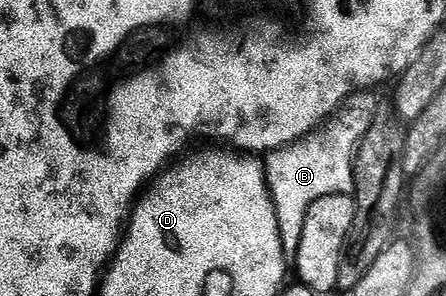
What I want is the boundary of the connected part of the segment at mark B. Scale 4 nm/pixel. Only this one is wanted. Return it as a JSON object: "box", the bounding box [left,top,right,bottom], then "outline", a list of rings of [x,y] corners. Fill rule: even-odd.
{"box":[265,89,380,261],"outline":[[[370,89],[355,91],[345,103],[327,118],[322,126],[309,131],[302,139],[277,147],[265,156],[266,183],[274,199],[280,229],[280,241],[287,260],[294,261],[304,234],[304,221],[309,206],[329,194],[354,194],[354,157],[373,118],[380,99]]]}

